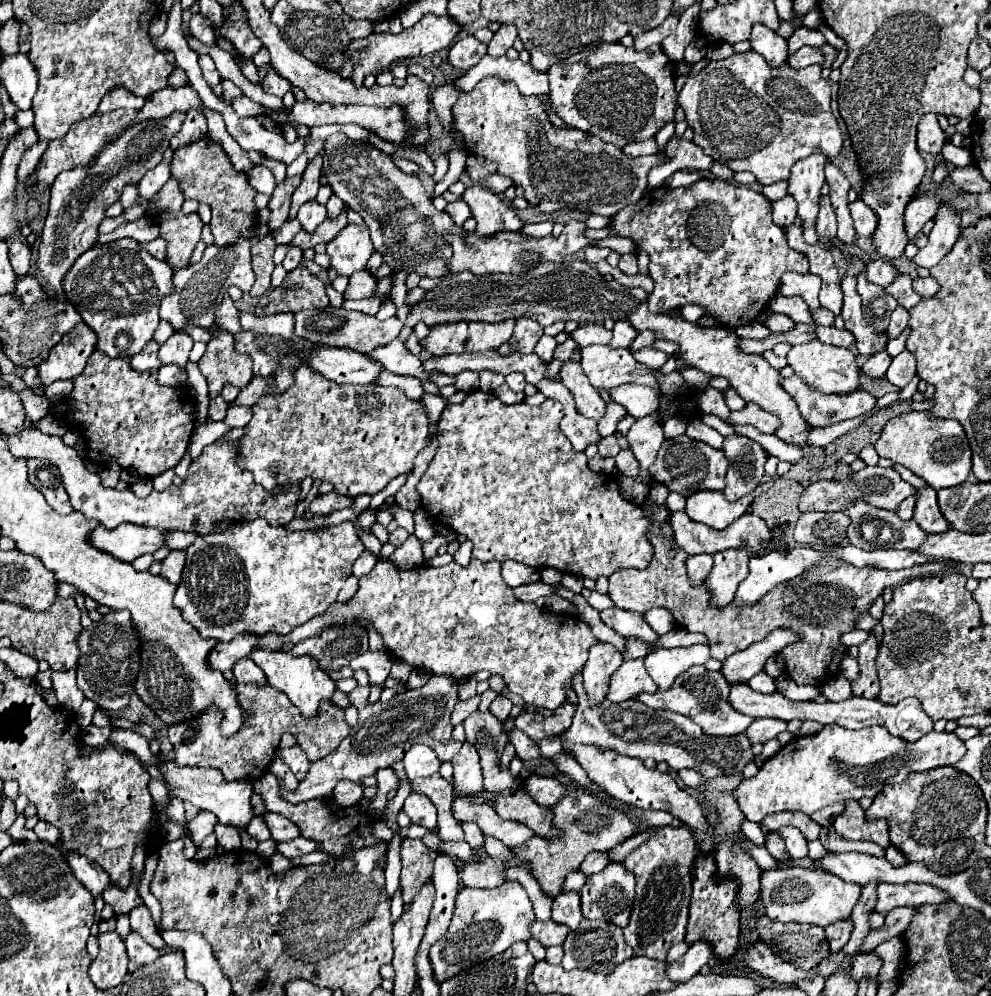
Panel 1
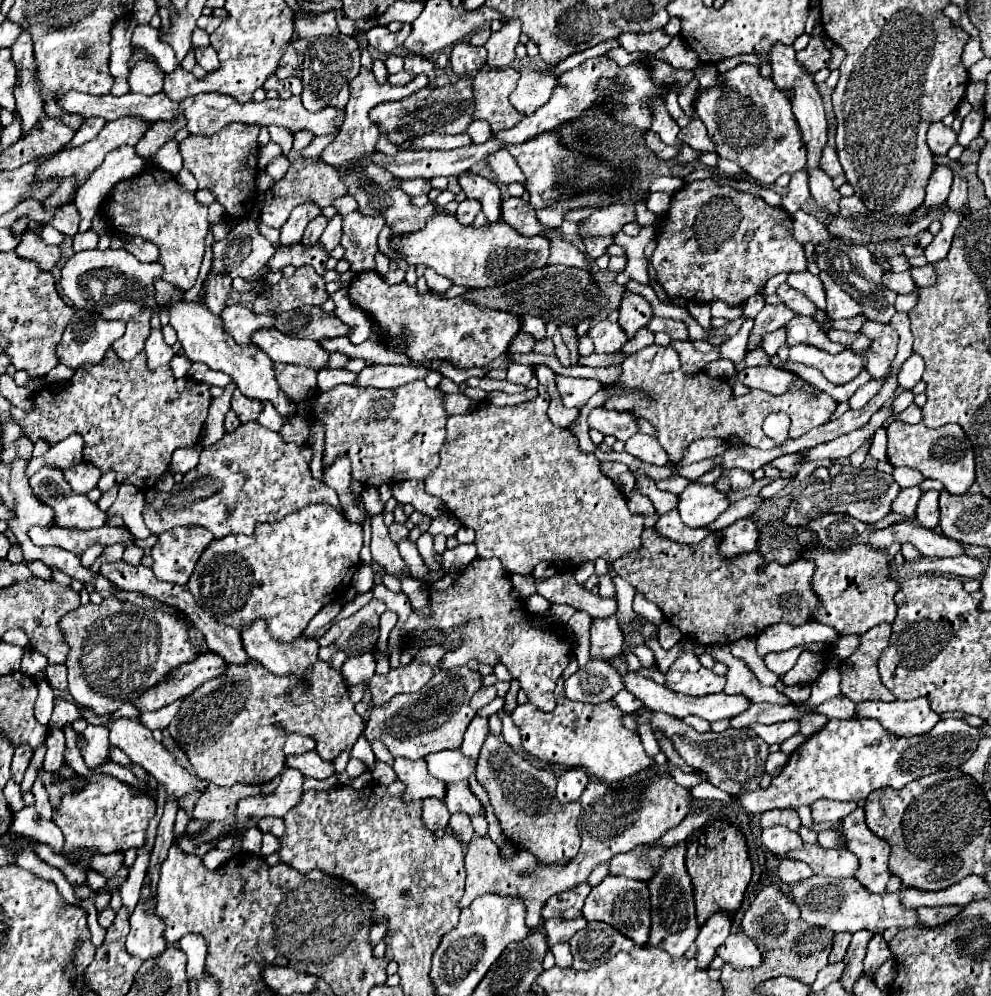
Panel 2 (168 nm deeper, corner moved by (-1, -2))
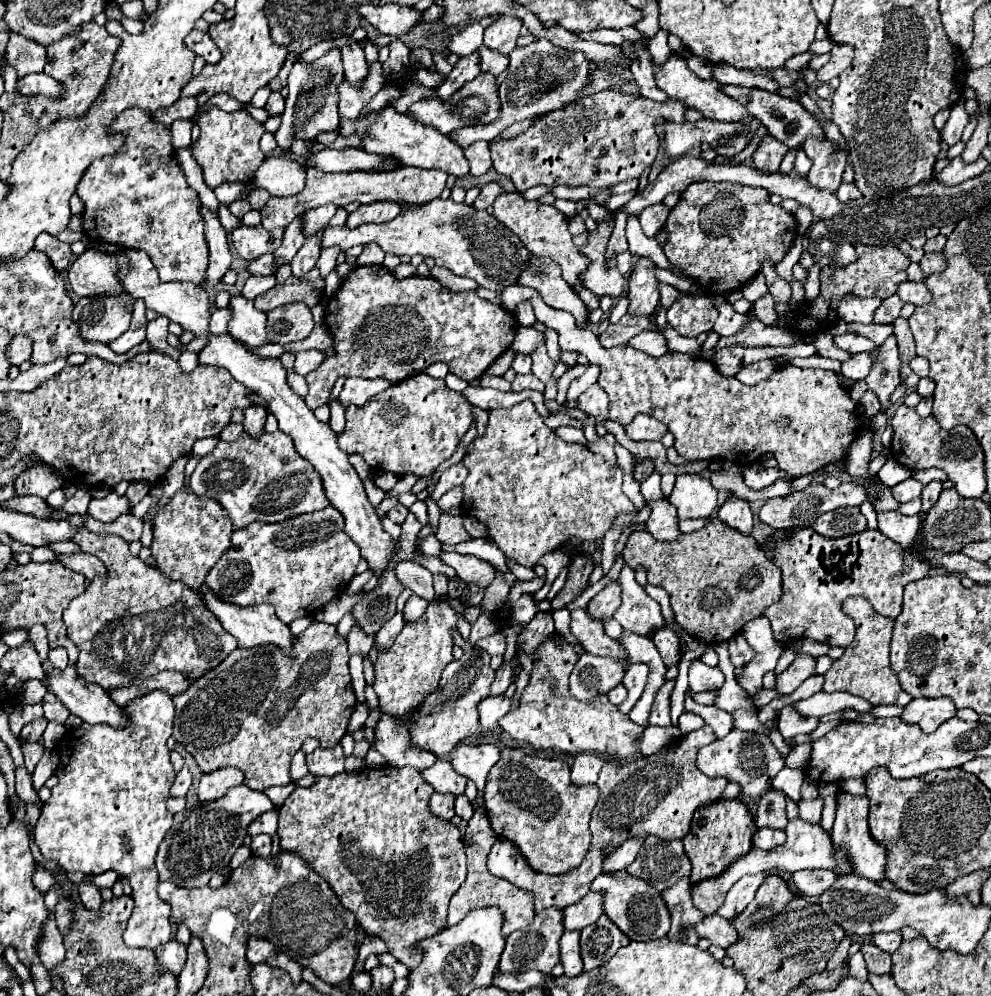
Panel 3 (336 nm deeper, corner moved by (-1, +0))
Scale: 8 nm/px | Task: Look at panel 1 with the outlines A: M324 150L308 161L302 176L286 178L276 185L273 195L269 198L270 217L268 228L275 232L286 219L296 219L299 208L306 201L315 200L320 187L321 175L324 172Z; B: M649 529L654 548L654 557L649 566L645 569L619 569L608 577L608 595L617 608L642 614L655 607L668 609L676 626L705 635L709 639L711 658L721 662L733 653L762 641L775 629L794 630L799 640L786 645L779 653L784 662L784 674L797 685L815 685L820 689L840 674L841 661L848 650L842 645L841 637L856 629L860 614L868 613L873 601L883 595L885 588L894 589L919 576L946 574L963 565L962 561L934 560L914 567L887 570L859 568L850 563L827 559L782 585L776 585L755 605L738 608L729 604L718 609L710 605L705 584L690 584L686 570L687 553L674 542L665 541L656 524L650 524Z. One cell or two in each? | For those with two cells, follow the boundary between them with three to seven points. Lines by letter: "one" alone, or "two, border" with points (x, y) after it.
A: two, border (302, 176), (297, 187), (292, 192), (288, 217)
B: one

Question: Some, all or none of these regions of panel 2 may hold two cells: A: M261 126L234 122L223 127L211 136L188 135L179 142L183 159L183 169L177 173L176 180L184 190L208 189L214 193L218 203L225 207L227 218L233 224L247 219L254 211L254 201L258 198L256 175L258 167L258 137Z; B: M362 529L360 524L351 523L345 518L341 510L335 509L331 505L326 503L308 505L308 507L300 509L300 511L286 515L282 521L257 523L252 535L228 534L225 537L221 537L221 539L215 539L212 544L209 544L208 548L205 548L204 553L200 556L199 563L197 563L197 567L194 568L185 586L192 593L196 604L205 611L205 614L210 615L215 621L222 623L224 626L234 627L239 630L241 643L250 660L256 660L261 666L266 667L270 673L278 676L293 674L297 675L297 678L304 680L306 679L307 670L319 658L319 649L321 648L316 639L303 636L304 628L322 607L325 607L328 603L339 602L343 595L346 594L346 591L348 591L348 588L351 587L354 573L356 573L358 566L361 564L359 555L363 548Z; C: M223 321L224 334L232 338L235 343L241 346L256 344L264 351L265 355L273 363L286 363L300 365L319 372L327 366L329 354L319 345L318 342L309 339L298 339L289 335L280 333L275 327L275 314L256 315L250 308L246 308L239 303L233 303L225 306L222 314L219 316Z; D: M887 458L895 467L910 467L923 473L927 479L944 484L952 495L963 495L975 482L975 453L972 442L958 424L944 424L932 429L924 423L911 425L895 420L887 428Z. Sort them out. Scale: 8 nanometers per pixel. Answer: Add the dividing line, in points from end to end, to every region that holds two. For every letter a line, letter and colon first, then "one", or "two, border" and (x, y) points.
A: two, border (183, 168), (193, 176), (197, 182), (198, 189)
B: two, border (239, 630), (248, 622), (261, 617), (268, 631), (280, 641), (290, 641), (302, 636)
C: two, border (273, 327), (258, 329), (250, 337), (253, 343)
D: one

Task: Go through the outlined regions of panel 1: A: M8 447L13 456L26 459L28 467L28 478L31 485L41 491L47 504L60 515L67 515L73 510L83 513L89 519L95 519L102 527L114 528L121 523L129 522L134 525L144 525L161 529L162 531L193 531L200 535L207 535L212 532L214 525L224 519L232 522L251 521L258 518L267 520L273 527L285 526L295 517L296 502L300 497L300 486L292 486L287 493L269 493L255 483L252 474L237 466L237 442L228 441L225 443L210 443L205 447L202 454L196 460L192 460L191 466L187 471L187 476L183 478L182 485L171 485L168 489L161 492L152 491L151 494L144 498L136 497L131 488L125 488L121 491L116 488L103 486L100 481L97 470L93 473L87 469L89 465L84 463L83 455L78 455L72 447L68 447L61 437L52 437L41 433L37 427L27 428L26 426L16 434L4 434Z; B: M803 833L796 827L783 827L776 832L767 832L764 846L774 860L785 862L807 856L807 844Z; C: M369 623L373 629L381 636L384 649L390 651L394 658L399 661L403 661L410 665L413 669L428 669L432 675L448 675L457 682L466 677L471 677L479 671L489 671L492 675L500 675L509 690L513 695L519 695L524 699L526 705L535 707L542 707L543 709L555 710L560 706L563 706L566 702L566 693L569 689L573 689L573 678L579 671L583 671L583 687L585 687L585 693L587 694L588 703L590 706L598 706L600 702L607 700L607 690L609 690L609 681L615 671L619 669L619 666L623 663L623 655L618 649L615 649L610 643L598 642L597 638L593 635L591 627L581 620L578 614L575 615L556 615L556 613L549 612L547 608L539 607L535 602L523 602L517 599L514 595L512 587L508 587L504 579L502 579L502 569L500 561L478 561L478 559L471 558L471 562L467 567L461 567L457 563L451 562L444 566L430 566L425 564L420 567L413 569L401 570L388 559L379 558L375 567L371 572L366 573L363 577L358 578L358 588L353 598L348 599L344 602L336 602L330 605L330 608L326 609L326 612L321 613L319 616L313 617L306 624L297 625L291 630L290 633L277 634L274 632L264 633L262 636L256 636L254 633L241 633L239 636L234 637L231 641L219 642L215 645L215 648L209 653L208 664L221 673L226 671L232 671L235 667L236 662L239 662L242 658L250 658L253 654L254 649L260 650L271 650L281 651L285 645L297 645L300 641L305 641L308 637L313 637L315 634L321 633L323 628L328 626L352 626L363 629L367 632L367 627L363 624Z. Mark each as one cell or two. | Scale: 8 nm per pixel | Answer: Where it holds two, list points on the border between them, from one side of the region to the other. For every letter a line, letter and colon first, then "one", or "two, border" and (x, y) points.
A: two, border (26, 460), (29, 457), (46, 460), (58, 470), (62, 487), (73, 509)
B: two, border (775, 832), (783, 840), (785, 850), (790, 857)
C: two, border (597, 642), (588, 651), (587, 660), (582, 670)

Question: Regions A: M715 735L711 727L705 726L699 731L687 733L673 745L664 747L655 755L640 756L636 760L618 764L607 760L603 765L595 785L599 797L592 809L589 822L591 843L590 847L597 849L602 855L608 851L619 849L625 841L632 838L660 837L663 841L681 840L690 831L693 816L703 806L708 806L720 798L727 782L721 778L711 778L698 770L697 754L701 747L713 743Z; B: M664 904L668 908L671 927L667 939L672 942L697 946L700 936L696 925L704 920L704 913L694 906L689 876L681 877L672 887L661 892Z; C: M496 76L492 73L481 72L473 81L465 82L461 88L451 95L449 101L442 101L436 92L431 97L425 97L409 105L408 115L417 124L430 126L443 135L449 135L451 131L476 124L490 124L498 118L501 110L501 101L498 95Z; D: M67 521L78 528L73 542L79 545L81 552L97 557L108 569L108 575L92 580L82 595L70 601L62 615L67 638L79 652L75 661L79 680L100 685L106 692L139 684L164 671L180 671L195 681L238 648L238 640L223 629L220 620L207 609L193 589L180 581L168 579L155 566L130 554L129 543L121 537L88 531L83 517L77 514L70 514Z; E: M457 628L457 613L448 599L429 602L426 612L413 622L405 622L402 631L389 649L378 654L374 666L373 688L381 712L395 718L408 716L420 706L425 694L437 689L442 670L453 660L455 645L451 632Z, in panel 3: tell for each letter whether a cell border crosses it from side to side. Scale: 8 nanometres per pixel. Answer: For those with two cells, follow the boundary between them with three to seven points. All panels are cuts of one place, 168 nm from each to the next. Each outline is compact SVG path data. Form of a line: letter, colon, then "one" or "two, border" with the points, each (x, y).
A: one
B: one
C: one
D: one
E: one

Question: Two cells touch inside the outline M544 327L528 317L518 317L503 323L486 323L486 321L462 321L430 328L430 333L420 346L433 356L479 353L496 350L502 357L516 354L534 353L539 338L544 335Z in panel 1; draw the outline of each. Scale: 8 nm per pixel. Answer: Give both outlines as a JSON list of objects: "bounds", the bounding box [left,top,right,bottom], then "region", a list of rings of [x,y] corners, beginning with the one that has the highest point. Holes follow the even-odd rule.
[{"bounds":[496,317,544,357],"region":[[[518,317],[514,327],[511,340],[496,349],[499,355],[507,357],[516,354],[534,353],[539,338],[544,335],[544,327],[528,317]]]},{"bounds":[420,320,516,356],"region":[[[516,320],[503,323],[486,323],[486,321],[462,321],[446,325],[437,325],[430,328],[430,333],[420,346],[433,356],[479,353],[482,351],[496,350],[500,345],[511,340]]]}]

